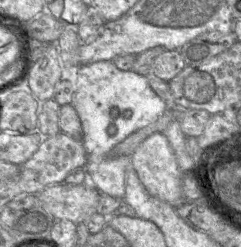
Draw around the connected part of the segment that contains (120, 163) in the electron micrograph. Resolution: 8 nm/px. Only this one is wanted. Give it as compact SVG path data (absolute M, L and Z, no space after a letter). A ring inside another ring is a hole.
M98 61L79 65L76 69L65 69L64 77L68 78L73 85L72 105L76 109L82 124L82 142L87 153L85 170L89 174L89 182L101 194L123 199L126 172L129 167L132 167L131 159L130 157L112 157L110 152L130 134L157 120L167 110L167 105L151 88L146 76L133 70L121 70L112 61ZM110 124L114 124L117 128L115 135L109 135L107 132Z

